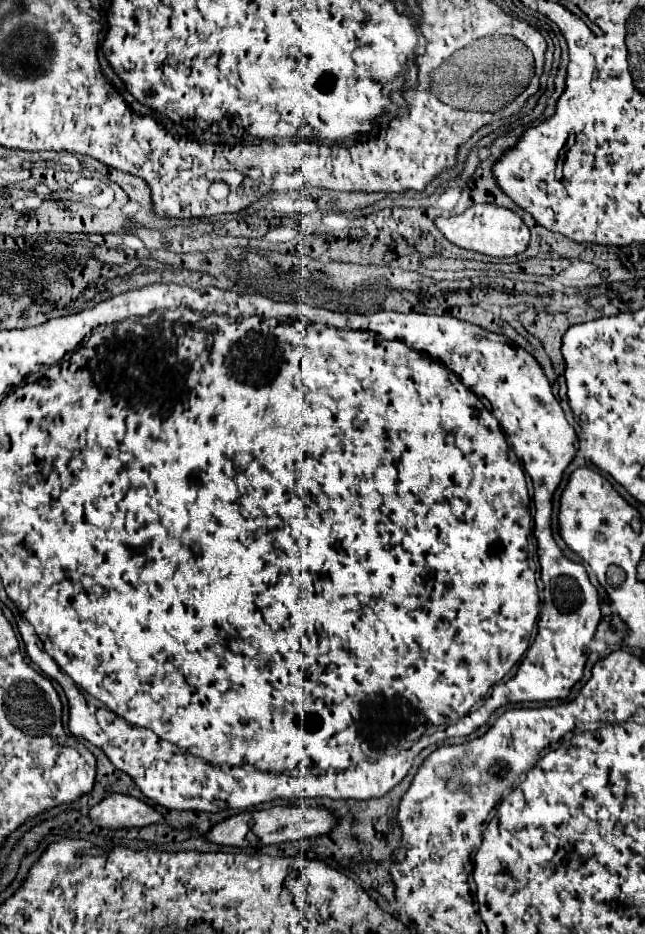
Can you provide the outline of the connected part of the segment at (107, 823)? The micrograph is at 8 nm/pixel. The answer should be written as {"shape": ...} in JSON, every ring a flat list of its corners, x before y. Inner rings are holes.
{"shape":[[109,795,89,809,89,817,99,827,145,827,151,823,165,823,165,817,151,805,131,795]]}

